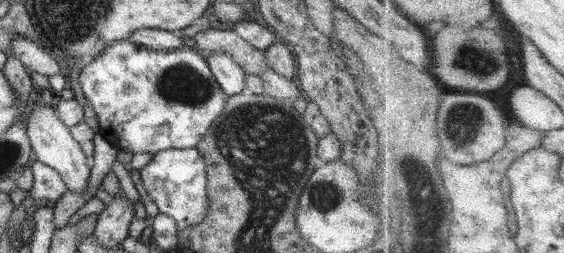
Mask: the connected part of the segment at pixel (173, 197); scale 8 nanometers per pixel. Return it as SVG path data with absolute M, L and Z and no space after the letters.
M196 148L166 149L153 154L153 159L140 168L140 178L159 212L174 219L177 229L190 229L208 215L206 162Z

